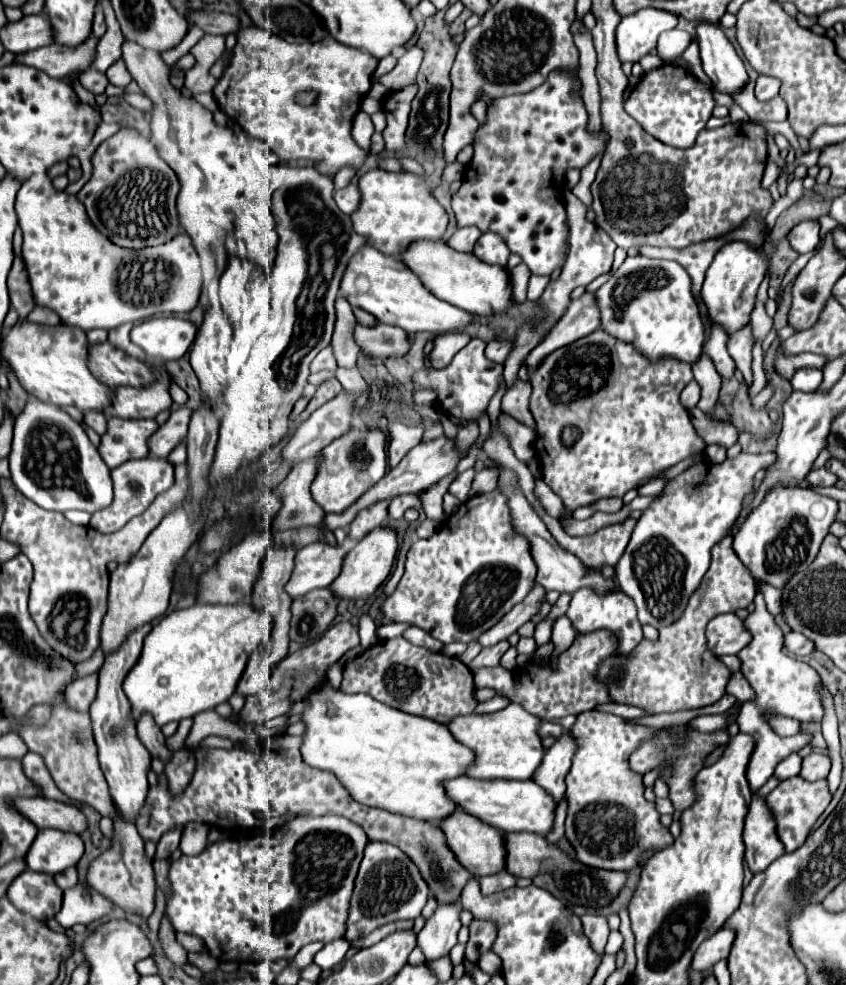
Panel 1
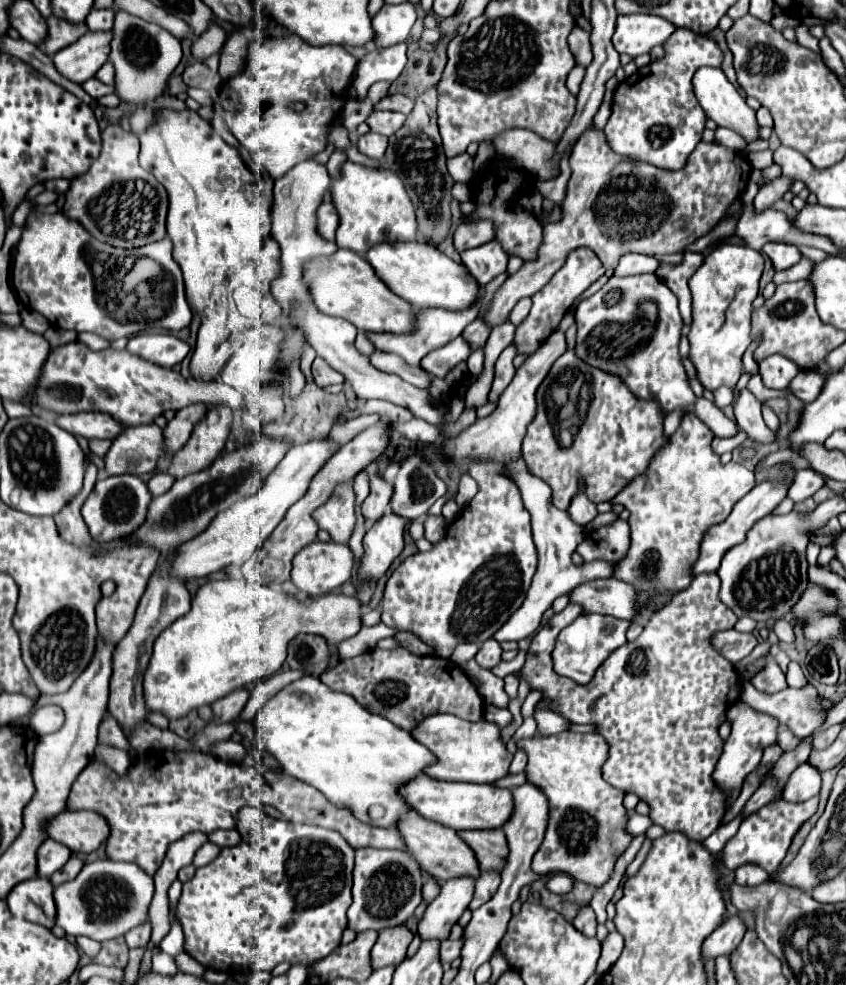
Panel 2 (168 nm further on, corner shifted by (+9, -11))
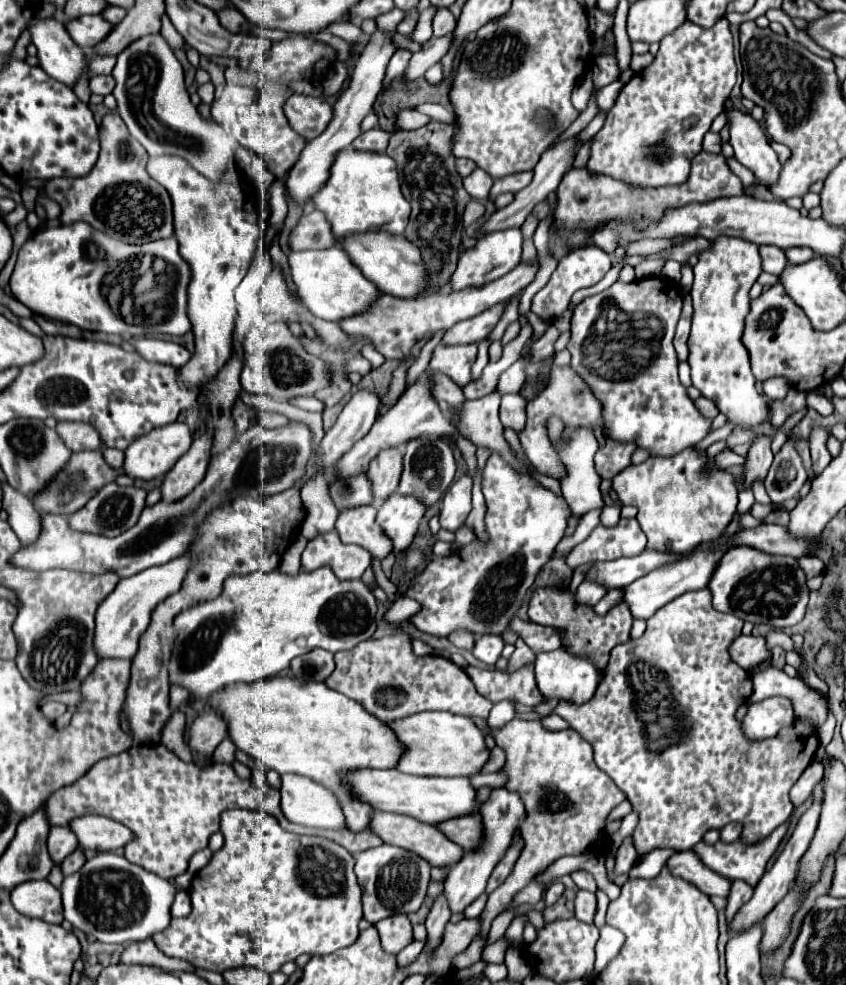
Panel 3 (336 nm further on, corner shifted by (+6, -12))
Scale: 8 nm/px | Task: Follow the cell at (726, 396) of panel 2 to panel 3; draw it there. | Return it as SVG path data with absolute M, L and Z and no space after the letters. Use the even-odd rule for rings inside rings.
M698 398L698 400L694 402L694 406L698 408L698 412L702 412L702 416L706 416L706 418L710 418L710 420L714 420L714 418L718 416L718 408L714 406L714 402L710 402L710 400L706 400L706 398Z

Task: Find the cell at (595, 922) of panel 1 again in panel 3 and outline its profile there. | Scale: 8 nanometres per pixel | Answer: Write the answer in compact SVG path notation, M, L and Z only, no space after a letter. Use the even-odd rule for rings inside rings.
M580 890L574 900L574 912L576 912L578 920L590 924L594 920L594 912L596 912L596 896L592 892Z

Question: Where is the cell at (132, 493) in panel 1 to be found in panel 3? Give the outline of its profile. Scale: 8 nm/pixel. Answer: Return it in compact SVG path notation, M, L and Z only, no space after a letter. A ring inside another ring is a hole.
M116 482L104 486L98 496L94 496L84 508L80 508L78 512L70 514L68 524L70 528L78 530L78 532L88 532L88 534L102 534L108 538L114 538L118 534L122 534L124 530L132 528L138 518L140 512L144 508L144 500L146 500L146 492L142 488L136 486L118 486Z

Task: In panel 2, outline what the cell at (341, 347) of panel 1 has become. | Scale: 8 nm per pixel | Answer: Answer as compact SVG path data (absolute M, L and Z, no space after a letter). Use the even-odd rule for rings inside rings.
M363 470L354 478L353 488L356 493L356 504L362 505L370 492L369 477L366 470Z

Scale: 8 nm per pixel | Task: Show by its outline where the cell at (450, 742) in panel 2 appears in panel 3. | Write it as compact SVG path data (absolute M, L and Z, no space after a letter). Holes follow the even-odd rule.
M420 712L386 724L402 744L402 758L396 770L416 776L474 776L488 760L484 734L466 716L452 712Z

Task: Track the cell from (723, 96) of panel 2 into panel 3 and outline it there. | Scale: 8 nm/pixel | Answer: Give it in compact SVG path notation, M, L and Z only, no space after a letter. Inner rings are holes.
M730 108L726 110L732 126L730 126L730 144L734 146L734 156L740 164L744 164L756 178L756 182L760 182L762 186L770 188L772 184L778 182L778 176L780 176L780 168L782 164L778 162L778 156L776 152L772 150L768 138L766 138L766 132L764 128L748 114L748 112L740 112L736 108Z

